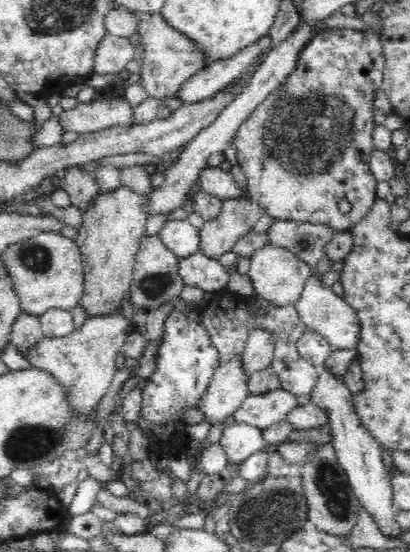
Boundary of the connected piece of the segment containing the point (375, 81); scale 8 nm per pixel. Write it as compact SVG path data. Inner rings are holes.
M333 29L318 32L310 39L310 43L304 47L304 53L300 53L298 65L296 69L287 76L287 79L282 82L267 98L266 101L260 103L256 109L250 113L250 117L240 125L236 137L233 139L237 151L238 164L240 171L246 176L248 196L253 199L264 213L271 215L274 219L292 220L306 223L323 223L327 225L335 234L349 231L354 225L360 224L364 221L364 217L372 211L372 205L376 201L376 185L378 180L372 172L370 166L371 153L376 150L374 144L374 129L376 123L374 122L374 113L376 107L374 106L374 97L376 91L381 89L384 83L384 69L386 69L386 56L384 56L384 46L380 42L378 34L367 31L360 31L360 29ZM348 201L351 204L351 210L348 213L340 211L340 202Z

